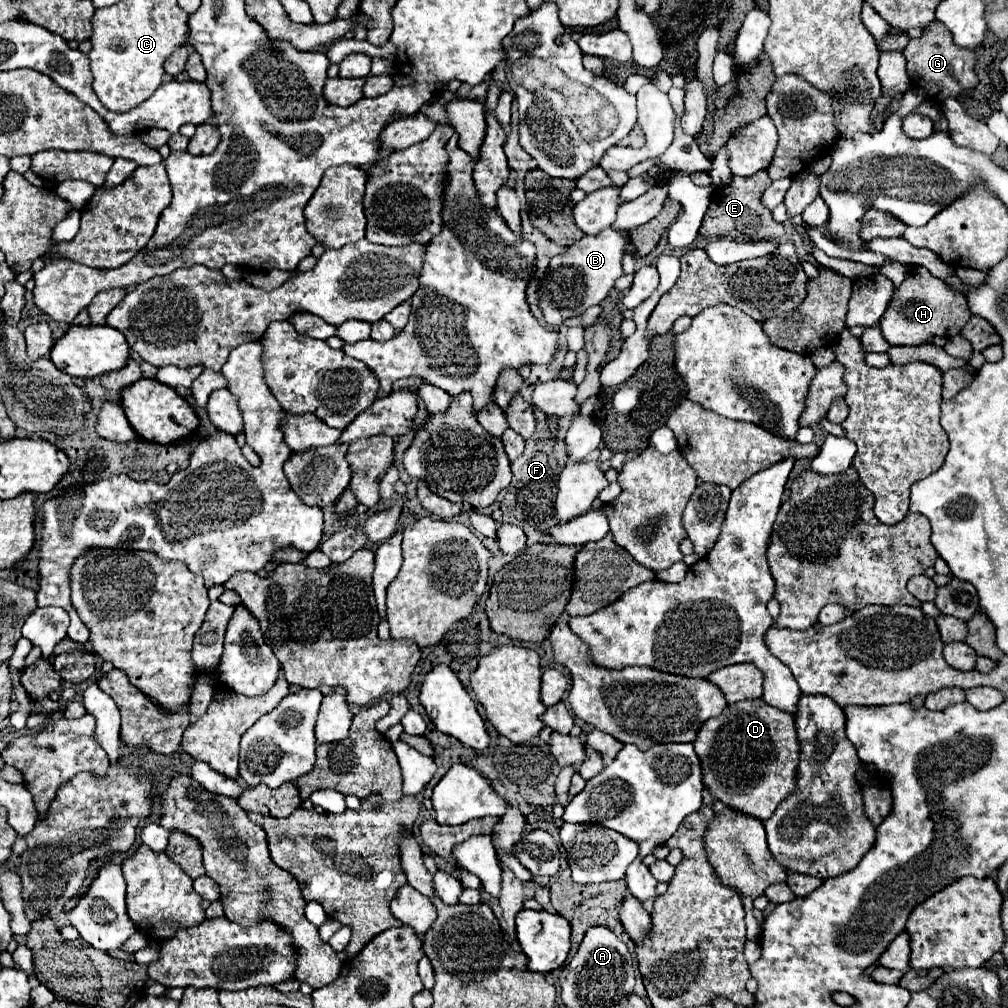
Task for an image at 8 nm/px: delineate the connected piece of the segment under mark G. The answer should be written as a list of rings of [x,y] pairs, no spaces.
[[[933,20],[919,38],[909,40],[907,48],[903,50],[903,56],[907,60],[907,74],[911,76],[911,88],[923,90],[927,100],[935,106],[943,106],[943,100],[957,98],[963,90],[971,90],[977,86],[979,78],[973,70],[975,66],[975,54],[973,50],[959,48],[947,26],[939,20]]]

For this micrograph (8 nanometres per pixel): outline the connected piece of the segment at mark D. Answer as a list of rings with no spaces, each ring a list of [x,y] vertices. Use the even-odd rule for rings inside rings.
[[[761,698],[729,704],[719,716],[703,722],[693,746],[711,796],[759,820],[771,818],[779,802],[795,790],[799,742],[793,724],[793,716],[767,706]]]

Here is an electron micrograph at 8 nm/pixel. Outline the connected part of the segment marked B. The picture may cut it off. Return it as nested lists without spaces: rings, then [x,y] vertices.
[[[605,228],[595,236],[583,236],[579,242],[565,248],[563,254],[551,258],[551,290],[541,288],[537,292],[539,308],[551,328],[561,326],[567,318],[581,316],[587,308],[601,304],[609,296],[615,280],[623,276],[621,258],[625,254],[627,242],[629,234]]]

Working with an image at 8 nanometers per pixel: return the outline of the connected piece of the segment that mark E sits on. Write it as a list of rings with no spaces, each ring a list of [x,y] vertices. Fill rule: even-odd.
[[[759,170],[753,176],[733,176],[729,184],[719,186],[713,190],[711,206],[703,218],[699,234],[705,238],[711,236],[727,236],[733,240],[765,240],[765,238],[779,238],[783,236],[783,224],[775,222],[771,212],[761,204],[763,190],[771,184],[767,170]]]

